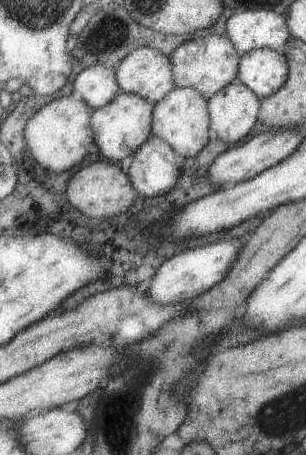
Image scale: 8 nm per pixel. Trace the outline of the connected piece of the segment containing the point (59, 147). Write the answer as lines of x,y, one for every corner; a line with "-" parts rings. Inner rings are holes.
64,95
51,100
44,105
35,116
29,120
25,128
25,137
28,147
32,149
33,157
45,169
63,173
69,171
85,161
89,155
89,145
96,141
96,131
92,126
92,107
83,100
78,100
73,95

